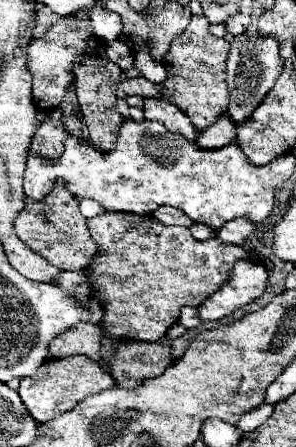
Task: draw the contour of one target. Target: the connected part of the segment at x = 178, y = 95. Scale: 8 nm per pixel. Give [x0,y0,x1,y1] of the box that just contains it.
[125,17,229,131]

